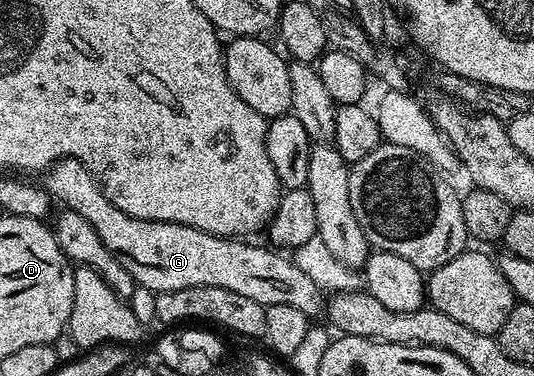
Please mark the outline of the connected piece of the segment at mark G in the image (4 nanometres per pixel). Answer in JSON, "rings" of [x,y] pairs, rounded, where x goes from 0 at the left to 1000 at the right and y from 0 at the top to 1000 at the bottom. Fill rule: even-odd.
{"rings":[[[112,418],[103,436],[82,452],[81,500],[92,511],[109,548],[140,561],[163,582],[163,593],[178,609],[178,625],[193,636],[197,654],[212,670],[212,681],[238,710],[251,750],[262,766],[277,769],[281,782],[292,785],[313,774],[343,774],[350,763],[418,763],[418,774],[440,774],[440,785],[457,785],[463,795],[478,795],[487,811],[513,811],[537,806],[545,816],[560,816],[582,848],[592,846],[605,822],[605,771],[586,750],[581,734],[554,710],[552,699],[532,670],[517,660],[494,662],[489,652],[464,652],[464,638],[438,636],[434,630],[404,630],[399,620],[382,620],[365,604],[339,598],[331,588],[285,588],[260,582],[223,561],[208,529],[189,505],[189,495],[163,455],[155,434],[139,418]]]}

